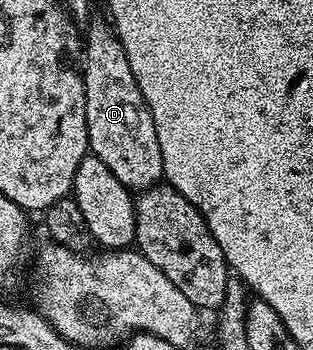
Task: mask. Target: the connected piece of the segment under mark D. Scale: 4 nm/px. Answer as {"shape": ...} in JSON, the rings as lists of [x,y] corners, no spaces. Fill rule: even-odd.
{"shape":[[[90,16],[83,31],[84,109],[90,154],[107,164],[107,169],[126,188],[133,191],[148,189],[158,184],[162,171],[162,152],[155,132],[149,105],[139,91],[138,83],[127,62],[122,43],[114,33],[112,24],[104,17]]]}

